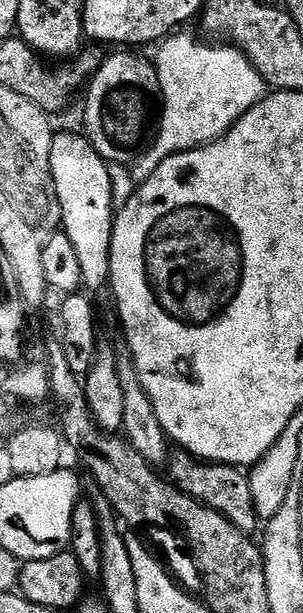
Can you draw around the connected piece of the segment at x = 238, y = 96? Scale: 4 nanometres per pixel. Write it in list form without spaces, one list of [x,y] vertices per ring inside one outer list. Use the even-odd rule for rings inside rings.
[[[176,32],[163,39],[159,47],[161,50],[157,52],[156,58],[154,57],[154,65],[160,81],[162,113],[152,145],[135,162],[131,163],[130,169],[123,162],[113,162],[108,167],[113,207],[119,208],[131,202],[137,192],[138,184],[145,182],[170,156],[217,142],[243,114],[250,112],[250,108],[254,108],[254,104],[258,104],[261,98],[265,97],[266,87],[262,76],[241,50],[227,44],[199,42],[198,39],[184,33]]]

